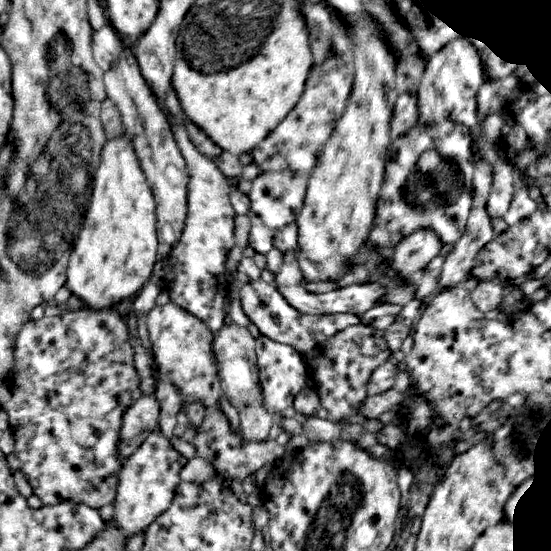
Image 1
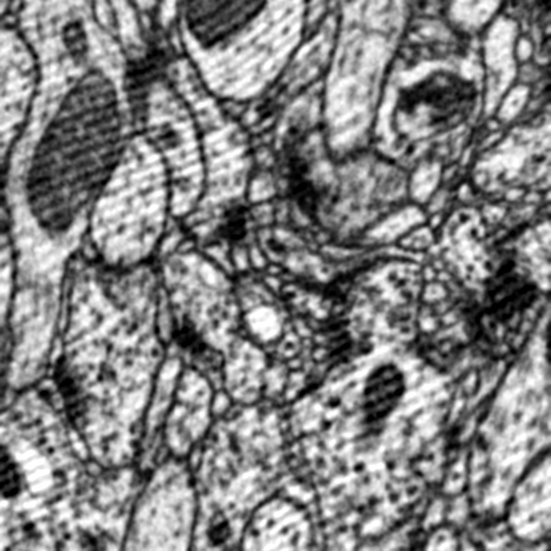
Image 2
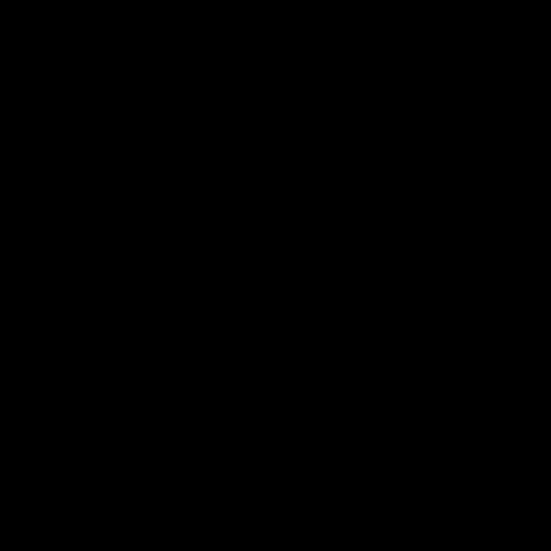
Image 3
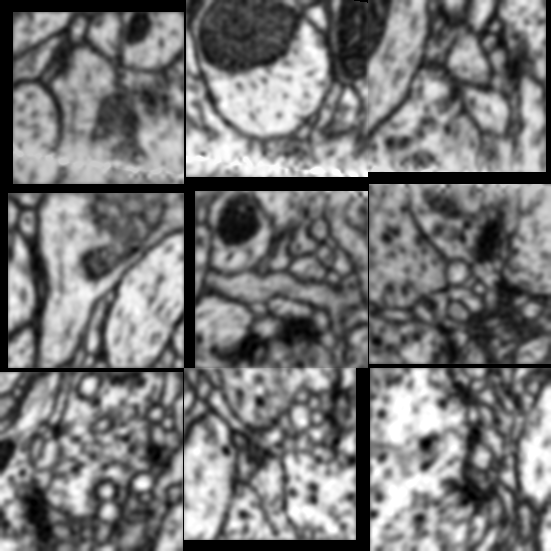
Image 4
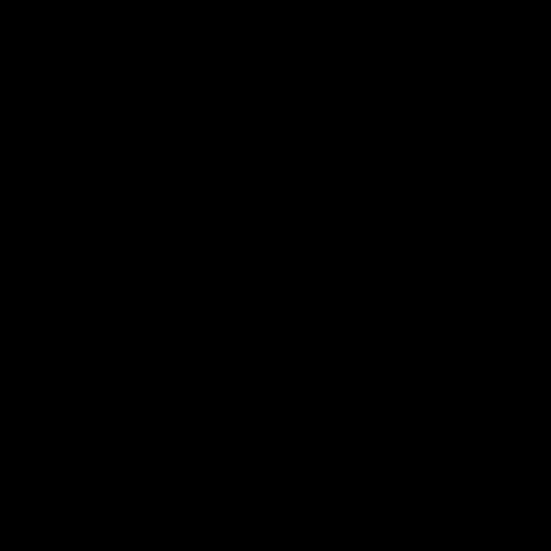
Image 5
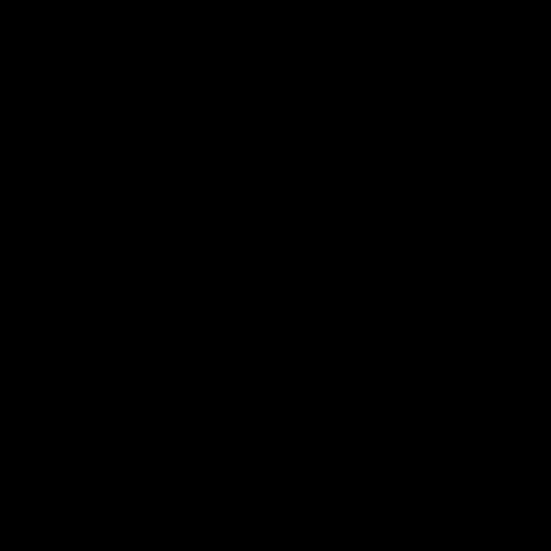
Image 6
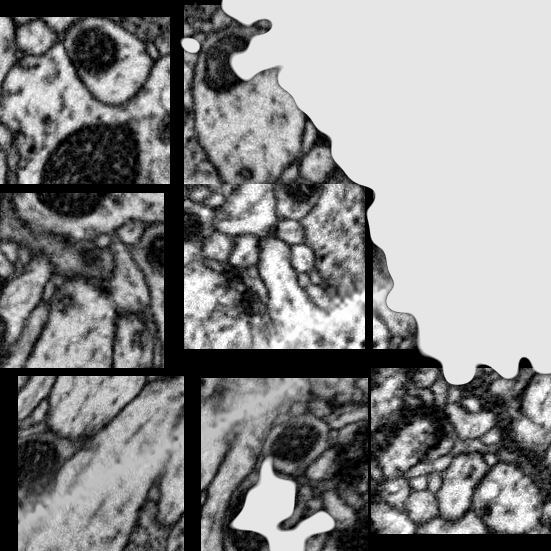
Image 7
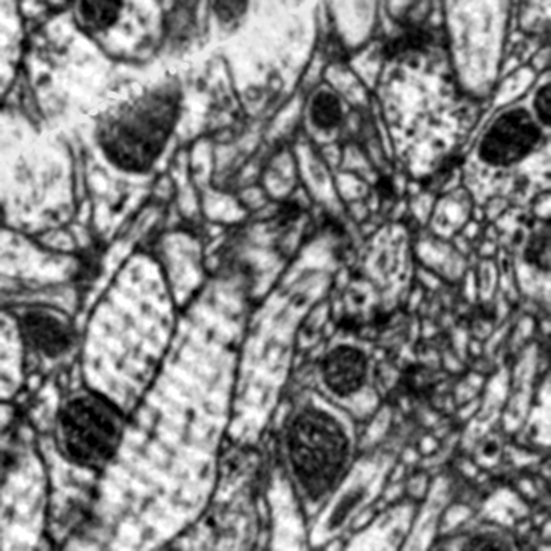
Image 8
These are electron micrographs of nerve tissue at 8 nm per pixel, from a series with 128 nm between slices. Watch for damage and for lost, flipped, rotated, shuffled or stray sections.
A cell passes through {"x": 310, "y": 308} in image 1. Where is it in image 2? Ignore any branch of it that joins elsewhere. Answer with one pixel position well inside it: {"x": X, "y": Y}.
{"x": 387, "y": 231}

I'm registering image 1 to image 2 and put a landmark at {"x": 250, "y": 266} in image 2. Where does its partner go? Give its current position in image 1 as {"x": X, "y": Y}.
{"x": 233, "y": 320}

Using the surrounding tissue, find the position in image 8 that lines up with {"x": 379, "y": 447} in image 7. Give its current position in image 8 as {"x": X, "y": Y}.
{"x": 437, "y": 395}

